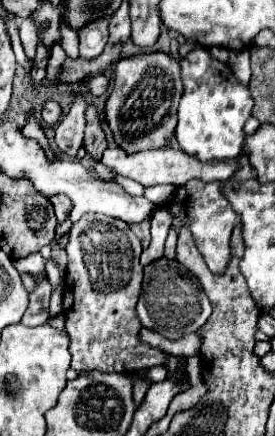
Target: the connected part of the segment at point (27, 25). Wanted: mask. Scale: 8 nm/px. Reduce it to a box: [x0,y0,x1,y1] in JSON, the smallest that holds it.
[19,17,39,61]

